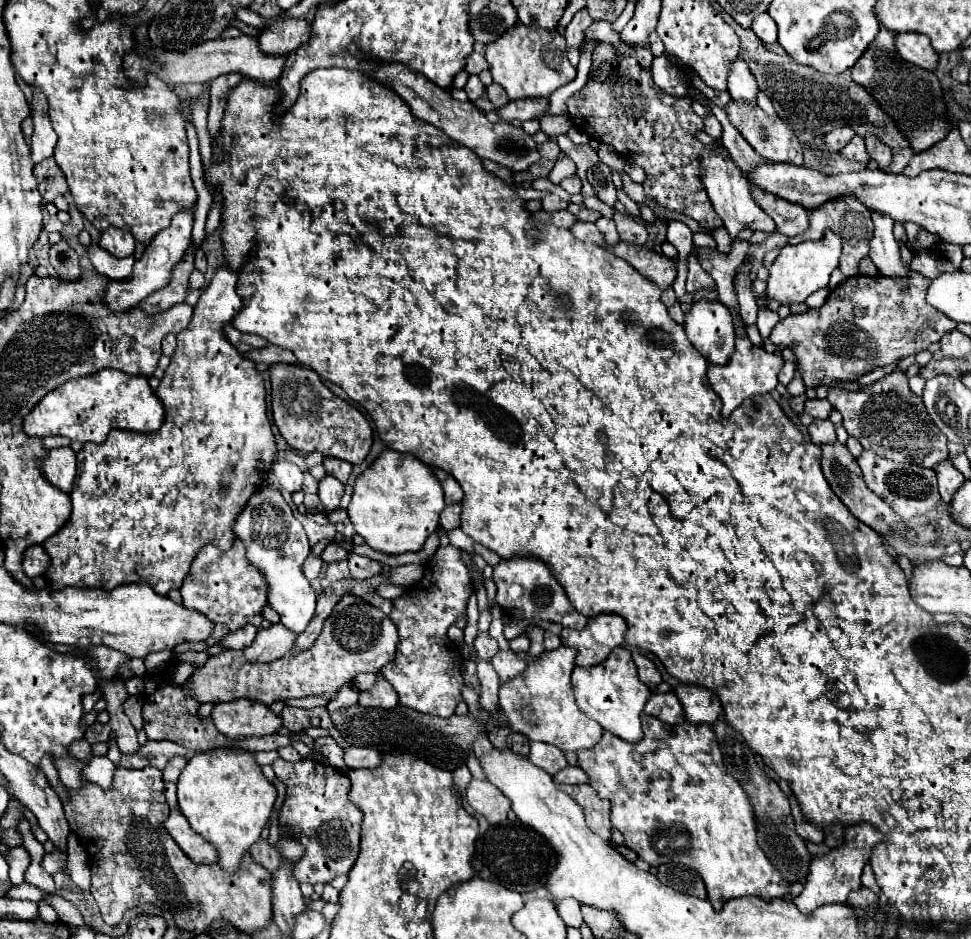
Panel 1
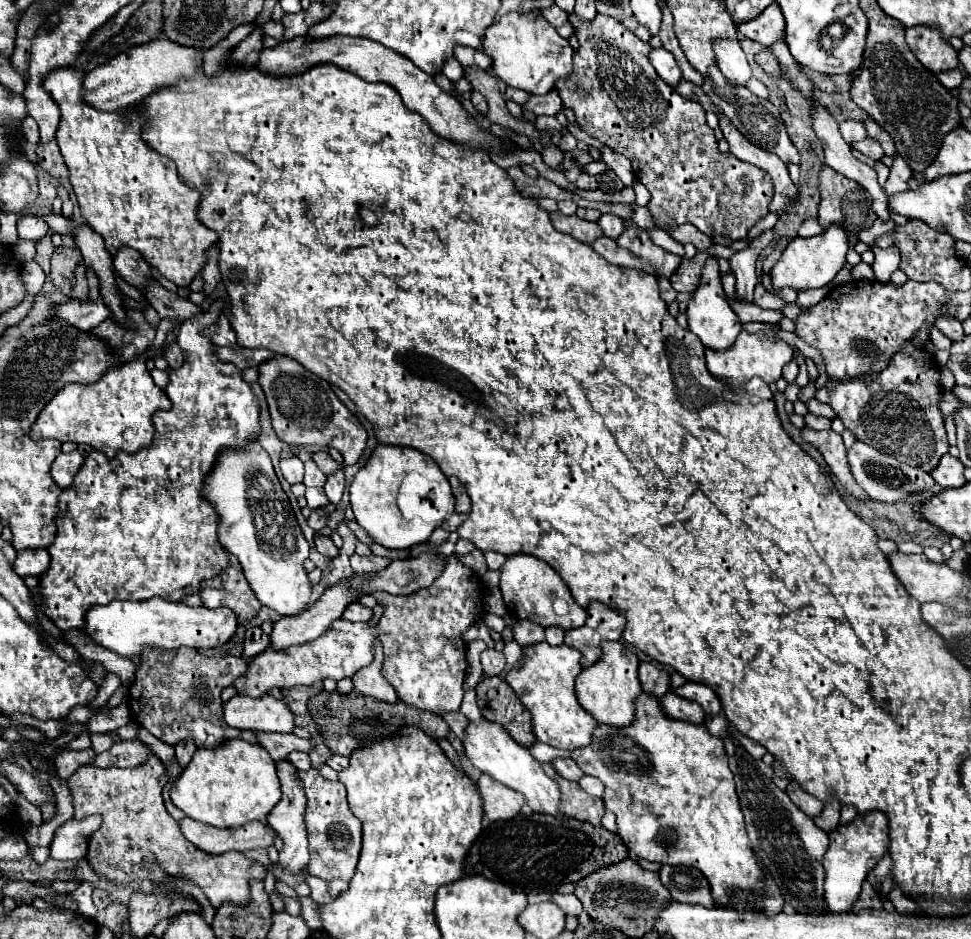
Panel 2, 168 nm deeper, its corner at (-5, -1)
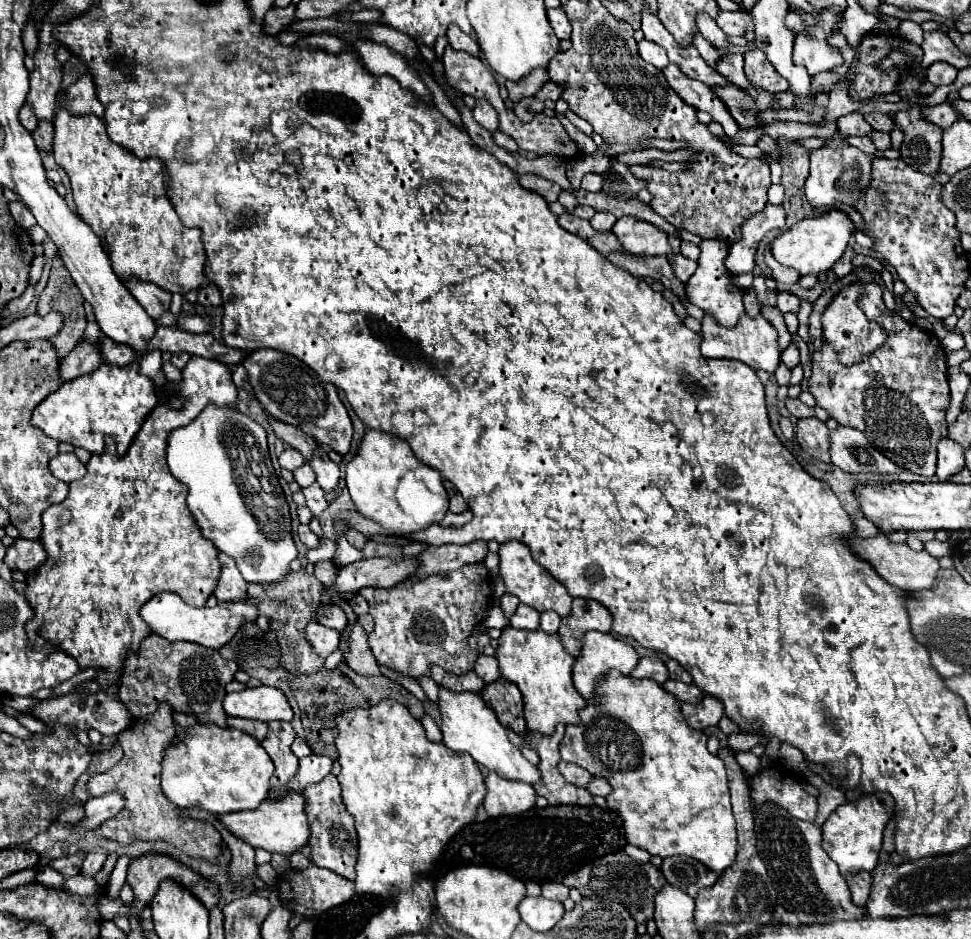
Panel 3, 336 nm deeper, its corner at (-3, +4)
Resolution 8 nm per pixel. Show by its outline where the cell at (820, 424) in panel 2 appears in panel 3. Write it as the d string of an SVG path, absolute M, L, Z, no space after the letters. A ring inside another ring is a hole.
M787 397L787 399L785 399L785 407L787 407L787 411L789 411L793 417L797 417L797 419L815 415L815 413L813 413L813 407L801 403L799 399L789 399L789 397Z

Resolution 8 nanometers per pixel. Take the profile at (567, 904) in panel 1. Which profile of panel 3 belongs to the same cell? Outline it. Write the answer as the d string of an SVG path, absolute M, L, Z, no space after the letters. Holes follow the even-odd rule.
M543 883L543 897L547 899L555 899L555 901L565 901L569 897L569 889L561 883Z

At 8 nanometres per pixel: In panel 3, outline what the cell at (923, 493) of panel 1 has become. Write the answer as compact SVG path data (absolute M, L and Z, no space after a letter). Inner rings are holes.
M837 427L829 437L831 463L849 473L897 473L901 467L883 457L865 441L865 435L851 427Z

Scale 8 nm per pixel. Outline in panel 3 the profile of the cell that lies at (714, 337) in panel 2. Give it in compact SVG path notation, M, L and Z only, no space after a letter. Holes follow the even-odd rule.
M703 239L699 243L699 249L701 249L701 255L699 255L699 261L697 261L699 267L693 273L693 277L685 283L689 301L693 305L697 305L699 309L703 309L705 313L715 315L719 325L733 327L745 309L743 309L743 291L731 281L731 273L725 267L725 257L729 253L729 243L727 241L717 241L717 239Z

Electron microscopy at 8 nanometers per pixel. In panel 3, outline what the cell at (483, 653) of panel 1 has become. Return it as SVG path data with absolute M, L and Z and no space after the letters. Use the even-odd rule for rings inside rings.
M479 655L479 659L475 661L475 673L477 673L477 677L481 677L487 685L493 683L493 681L497 681L497 679L501 677L495 657L487 657L487 655Z

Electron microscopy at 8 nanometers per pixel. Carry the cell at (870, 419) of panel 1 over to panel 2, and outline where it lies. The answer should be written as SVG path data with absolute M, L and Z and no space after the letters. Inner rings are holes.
M907 342L883 372L847 382L833 380L831 386L817 390L815 398L829 404L857 440L883 454L893 454L893 458L907 466L931 472L937 468L941 456L949 452L943 418L937 410L937 394L941 392L941 386L939 368L933 360L931 352Z

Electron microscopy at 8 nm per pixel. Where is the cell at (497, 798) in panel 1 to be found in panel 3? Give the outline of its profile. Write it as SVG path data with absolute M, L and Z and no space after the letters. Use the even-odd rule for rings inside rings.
M491 771L485 779L485 785L487 795L483 799L483 807L491 817L519 815L535 807L537 793L529 783L509 781Z

